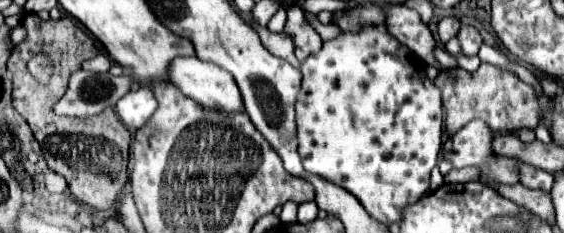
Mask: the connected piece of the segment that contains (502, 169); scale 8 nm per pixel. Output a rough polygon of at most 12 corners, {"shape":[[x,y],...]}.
{"shape":[[471,121],[443,145],[455,169],[479,167],[489,183],[519,183],[513,159],[491,151],[493,131]]}

